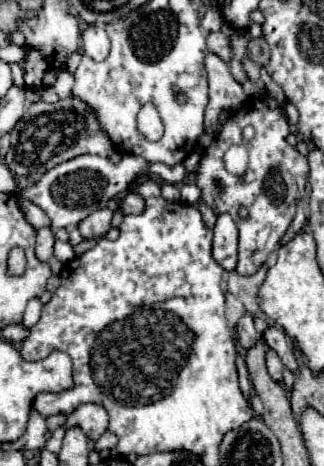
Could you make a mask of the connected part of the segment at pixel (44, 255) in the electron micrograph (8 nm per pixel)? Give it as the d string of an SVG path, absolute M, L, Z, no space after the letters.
M51 228L37 230L35 254L41 262L47 262L53 256L54 244L55 236L53 236Z

